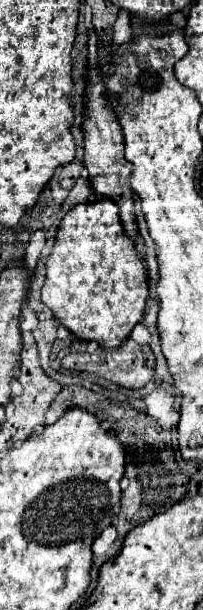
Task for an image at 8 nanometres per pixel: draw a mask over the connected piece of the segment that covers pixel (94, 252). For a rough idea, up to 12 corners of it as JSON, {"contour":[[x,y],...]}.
{"contour":[[111,199],[65,215],[41,301],[119,347],[149,277]]}

